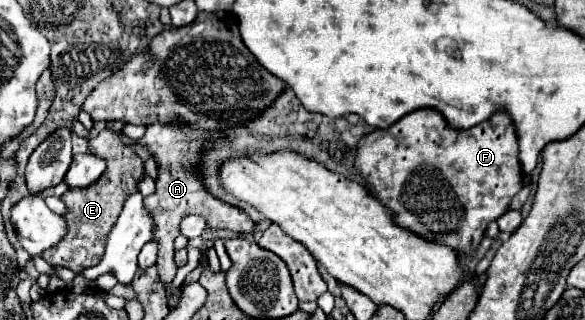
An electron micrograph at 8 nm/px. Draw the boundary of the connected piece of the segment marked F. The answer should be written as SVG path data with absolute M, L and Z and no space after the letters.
M430 107L416 109L388 129L374 129L364 135L356 149L354 167L364 179L368 193L392 211L398 227L416 233L424 241L434 241L466 255L478 251L486 227L510 209L510 201L522 189L524 177L518 161L514 121L506 111L496 111L490 119L470 129L454 129L440 111Z

